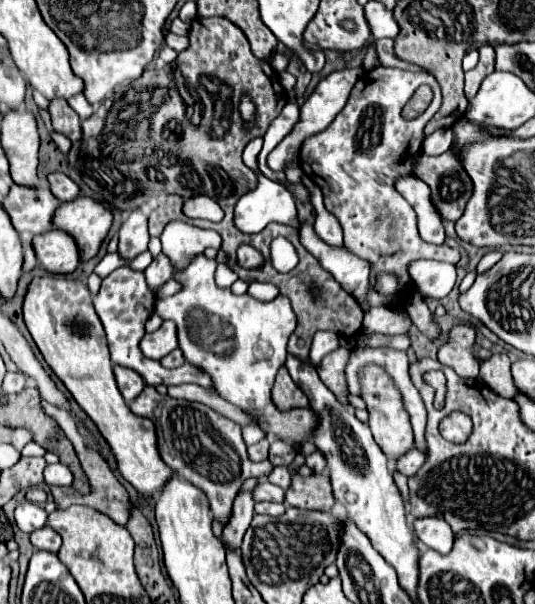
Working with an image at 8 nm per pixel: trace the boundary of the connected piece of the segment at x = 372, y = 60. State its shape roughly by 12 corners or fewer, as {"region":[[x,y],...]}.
{"region":[[374,41],[368,45],[362,67],[364,71],[380,67]]}

